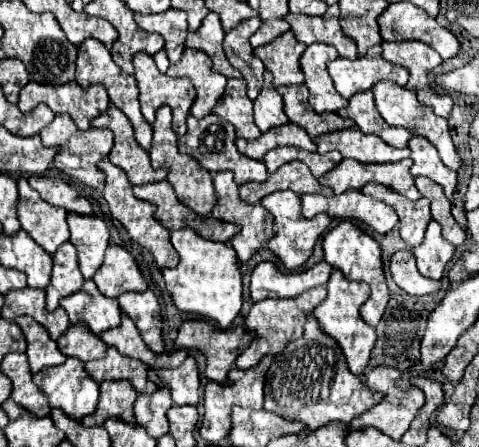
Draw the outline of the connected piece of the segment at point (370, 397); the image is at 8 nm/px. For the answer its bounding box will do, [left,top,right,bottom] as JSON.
[264,315,382,431]

